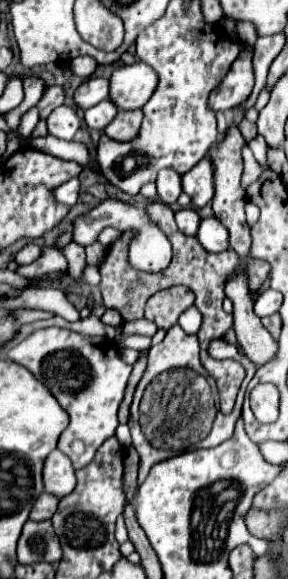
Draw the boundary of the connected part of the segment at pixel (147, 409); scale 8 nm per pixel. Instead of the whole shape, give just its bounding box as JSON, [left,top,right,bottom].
[129,324,257,484]

